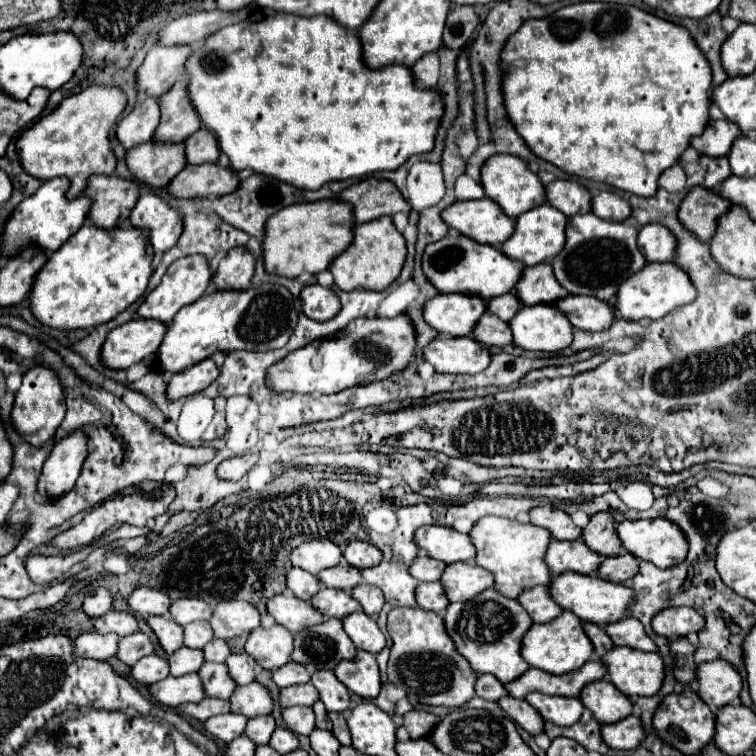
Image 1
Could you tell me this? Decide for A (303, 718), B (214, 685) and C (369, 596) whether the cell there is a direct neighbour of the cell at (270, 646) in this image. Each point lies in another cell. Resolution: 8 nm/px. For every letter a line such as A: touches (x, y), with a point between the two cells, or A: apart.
A: apart
B: apart
C: apart

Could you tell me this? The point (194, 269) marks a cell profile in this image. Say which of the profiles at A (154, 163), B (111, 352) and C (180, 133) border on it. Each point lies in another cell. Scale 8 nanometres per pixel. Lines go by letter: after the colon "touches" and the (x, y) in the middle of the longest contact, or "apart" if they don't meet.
A: apart
B: touches (152, 319)
C: apart

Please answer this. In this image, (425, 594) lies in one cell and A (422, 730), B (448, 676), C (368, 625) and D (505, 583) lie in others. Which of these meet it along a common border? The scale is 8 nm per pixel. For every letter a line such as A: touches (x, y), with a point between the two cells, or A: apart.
A: apart
B: touches (430, 610)
C: apart
D: apart

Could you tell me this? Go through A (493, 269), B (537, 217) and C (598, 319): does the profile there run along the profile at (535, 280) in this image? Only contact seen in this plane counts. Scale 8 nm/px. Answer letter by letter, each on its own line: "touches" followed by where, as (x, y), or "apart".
A: touches (518, 280)
B: touches (537, 264)
C: touches (560, 298)

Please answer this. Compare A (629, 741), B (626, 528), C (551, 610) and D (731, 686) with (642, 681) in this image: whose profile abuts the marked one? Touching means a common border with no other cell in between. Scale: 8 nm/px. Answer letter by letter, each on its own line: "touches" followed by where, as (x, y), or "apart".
A: apart
B: apart
C: apart
D: apart

